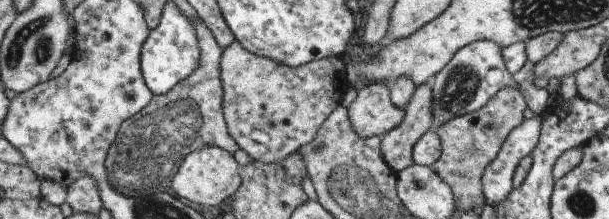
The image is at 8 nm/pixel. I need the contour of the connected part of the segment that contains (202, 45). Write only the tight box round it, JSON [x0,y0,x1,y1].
[104,20,239,199]

